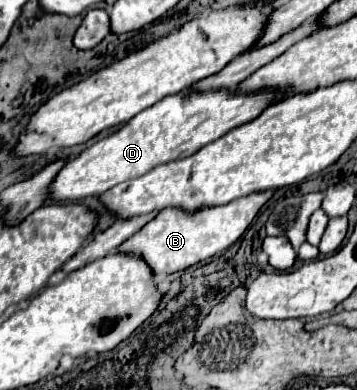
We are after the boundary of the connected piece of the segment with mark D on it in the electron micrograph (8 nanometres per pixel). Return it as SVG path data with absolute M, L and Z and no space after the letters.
M274 87L242 91L214 89L214 91L180 91L168 95L160 105L152 105L116 133L104 137L92 147L84 149L78 157L70 159L62 173L52 183L52 201L80 201L90 195L102 195L118 183L136 179L156 165L170 163L194 155L204 145L220 139L230 129L256 119L264 109L274 105L280 95Z

